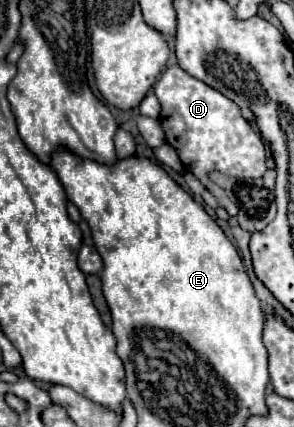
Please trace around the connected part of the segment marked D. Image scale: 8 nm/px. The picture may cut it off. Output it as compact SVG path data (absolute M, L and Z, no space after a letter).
M180 65L168 67L158 79L154 93L162 103L160 125L166 135L166 143L174 147L184 169L190 171L228 211L228 215L236 215L238 207L224 195L224 189L208 179L210 171L226 173L236 179L256 179L266 173L266 147L262 143L260 133L252 129L252 125L240 115L240 107L224 97L220 91L210 85L198 81L188 75Z

